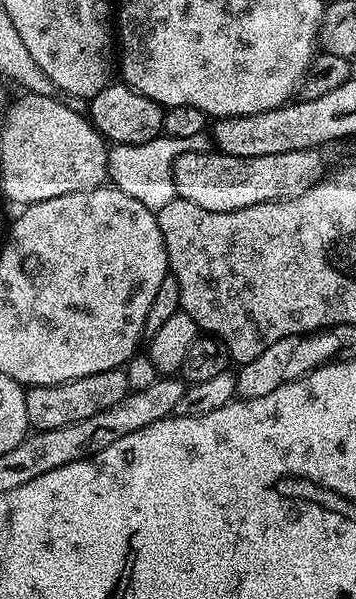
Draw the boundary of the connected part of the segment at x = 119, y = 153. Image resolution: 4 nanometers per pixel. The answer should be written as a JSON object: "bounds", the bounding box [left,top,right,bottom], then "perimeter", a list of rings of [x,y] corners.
{"bounds":[107,136,199,212],"perimeter":[[[160,136],[145,144],[129,144],[120,142],[112,145],[107,152],[107,173],[116,190],[125,192],[125,196],[133,196],[145,208],[158,212],[165,208],[177,196],[175,193],[175,177],[173,168],[181,155],[199,150],[199,138],[169,138]]]}

